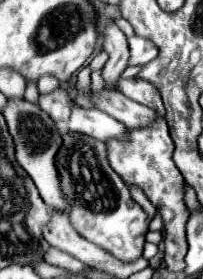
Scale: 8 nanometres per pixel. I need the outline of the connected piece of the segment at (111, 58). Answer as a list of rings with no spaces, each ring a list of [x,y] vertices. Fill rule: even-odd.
[[[112,21],[104,27],[102,35],[104,35],[104,51],[108,53],[108,61],[102,69],[102,77],[108,83],[108,87],[114,87],[122,69],[126,69],[128,63],[128,41],[126,35]]]

